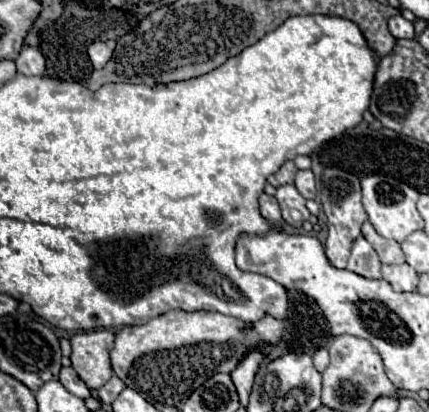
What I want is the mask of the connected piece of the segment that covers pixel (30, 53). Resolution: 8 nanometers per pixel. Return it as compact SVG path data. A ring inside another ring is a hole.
M26 45L22 49L22 53L18 55L16 67L18 67L18 73L22 73L22 75L44 75L46 73L44 55L30 45Z

